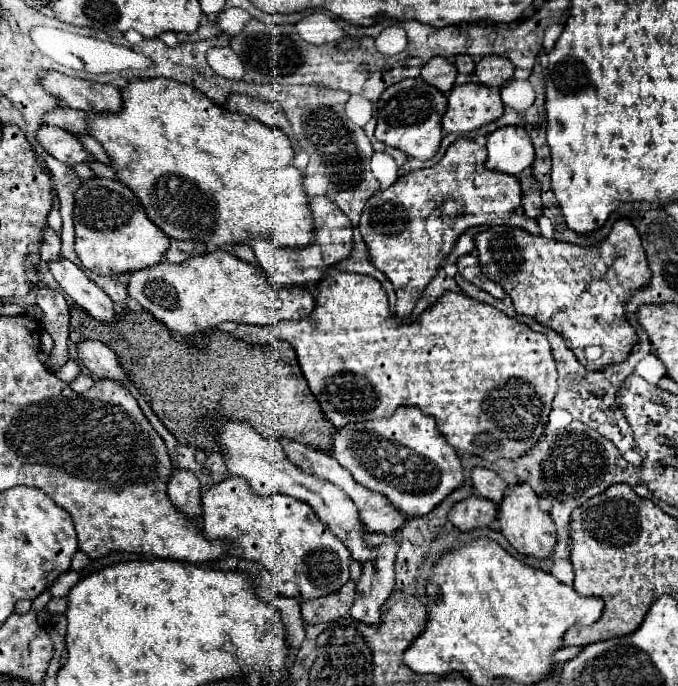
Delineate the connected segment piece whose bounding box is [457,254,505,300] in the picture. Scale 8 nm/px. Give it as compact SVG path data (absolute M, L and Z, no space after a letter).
M473 254L461 256L459 262L457 262L457 266L459 266L459 274L461 274L465 280L469 280L469 282L475 284L477 288L489 292L489 294L491 294L493 298L497 298L497 300L503 300L503 298L505 298L505 290L503 290L497 282L485 278L485 274L481 274L479 262L477 262L477 258L475 258Z

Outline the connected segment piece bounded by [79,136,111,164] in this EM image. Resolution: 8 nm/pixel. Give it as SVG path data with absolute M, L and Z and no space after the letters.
M79 136L81 138L81 142L83 142L83 146L99 160L99 162L103 162L103 164L111 164L111 158L105 154L105 150L103 150L103 146L93 138L93 136Z

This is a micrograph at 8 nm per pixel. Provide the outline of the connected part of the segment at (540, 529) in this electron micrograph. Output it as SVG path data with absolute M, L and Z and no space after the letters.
M517 484L513 488L507 488L507 494L505 494L503 502L499 504L497 522L499 522L503 536L509 540L509 544L519 554L531 556L537 560L545 560L553 554L555 544L557 544L557 530L555 530L549 514L539 508L539 496L531 490L531 486Z

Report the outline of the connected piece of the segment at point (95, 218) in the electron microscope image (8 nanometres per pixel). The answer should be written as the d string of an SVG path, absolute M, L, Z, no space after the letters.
M93 178L81 184L81 188L75 194L75 210L73 210L73 218L75 218L75 252L81 260L81 264L91 270L97 272L101 276L107 276L109 272L115 274L127 274L127 272L135 272L135 270L143 270L143 268L151 268L155 264L159 264L165 256L165 252L169 250L169 238L165 236L163 230L159 230L145 214L139 198L119 180L107 180L107 178Z

